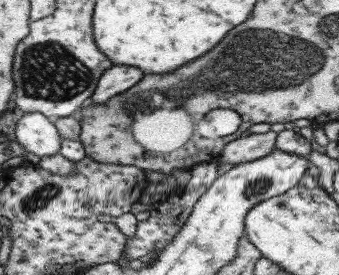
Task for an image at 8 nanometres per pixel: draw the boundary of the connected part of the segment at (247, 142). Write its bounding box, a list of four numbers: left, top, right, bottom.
[214,130,276,164]

